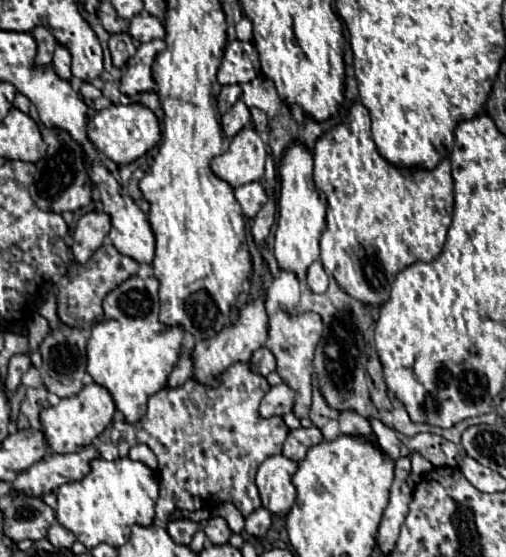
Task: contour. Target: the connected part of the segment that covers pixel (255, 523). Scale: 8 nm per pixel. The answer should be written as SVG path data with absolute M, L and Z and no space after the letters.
M258 508L256 512L252 512L252 514L246 518L244 530L246 530L250 536L254 536L254 538L262 538L262 536L266 536L270 524L272 524L272 514L270 514L266 508Z

